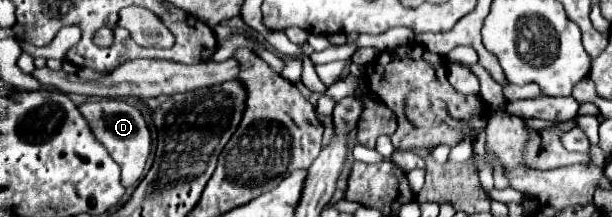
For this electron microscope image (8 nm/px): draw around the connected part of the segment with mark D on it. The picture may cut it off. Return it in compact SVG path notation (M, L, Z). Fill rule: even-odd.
M116 98L88 100L88 102L80 104L78 110L88 120L90 130L96 136L96 140L104 142L112 160L122 168L122 186L128 188L128 186L136 184L144 172L146 160L150 156L150 146L152 146L150 130L148 130L148 124L146 124L142 112L136 106L130 106L124 100L116 100Z

